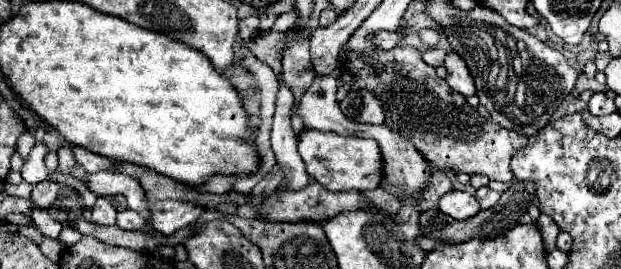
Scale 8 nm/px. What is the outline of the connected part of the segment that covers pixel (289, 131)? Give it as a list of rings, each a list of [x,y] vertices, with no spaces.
[[[281,81],[275,103],[271,145],[277,157],[277,165],[285,175],[285,185],[291,189],[301,189],[313,183],[313,179],[305,173],[305,165],[297,153],[297,133],[293,131],[289,117],[291,109],[293,109],[293,91],[285,81]]]

